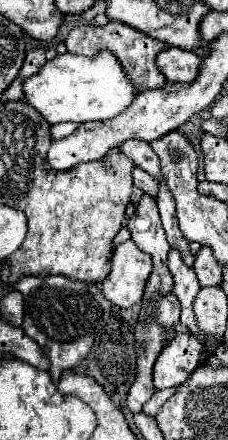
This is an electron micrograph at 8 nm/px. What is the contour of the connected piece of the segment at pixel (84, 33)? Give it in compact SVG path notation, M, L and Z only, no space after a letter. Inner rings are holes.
M108 23L106 27L92 27L92 25L80 25L80 27L74 27L68 37L66 37L66 47L70 53L76 53L76 55L86 55L86 57L94 57L96 51L102 51L102 49L108 49L112 51L126 75L130 77L130 81L134 85L138 85L142 91L144 89L150 89L150 87L160 87L166 83L166 77L160 73L160 69L156 67L154 59L160 51L168 49L166 43L160 43L158 39L148 39L146 35L140 35L138 31L132 31L132 27L124 27L124 23Z

